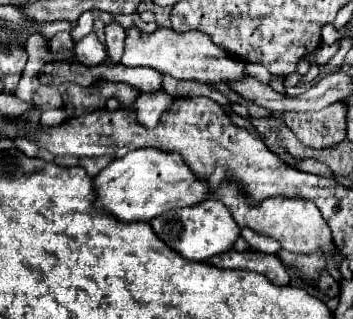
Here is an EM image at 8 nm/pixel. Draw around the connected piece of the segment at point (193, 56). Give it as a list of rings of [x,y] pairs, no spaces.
[[[135,26],[127,28],[125,52],[121,58],[123,66],[149,66],[161,74],[169,74],[177,80],[197,82],[231,82],[245,76],[245,62],[239,62],[225,54],[225,50],[213,46],[209,36],[201,32],[173,32],[171,28],[157,28],[153,34],[145,34]]]

